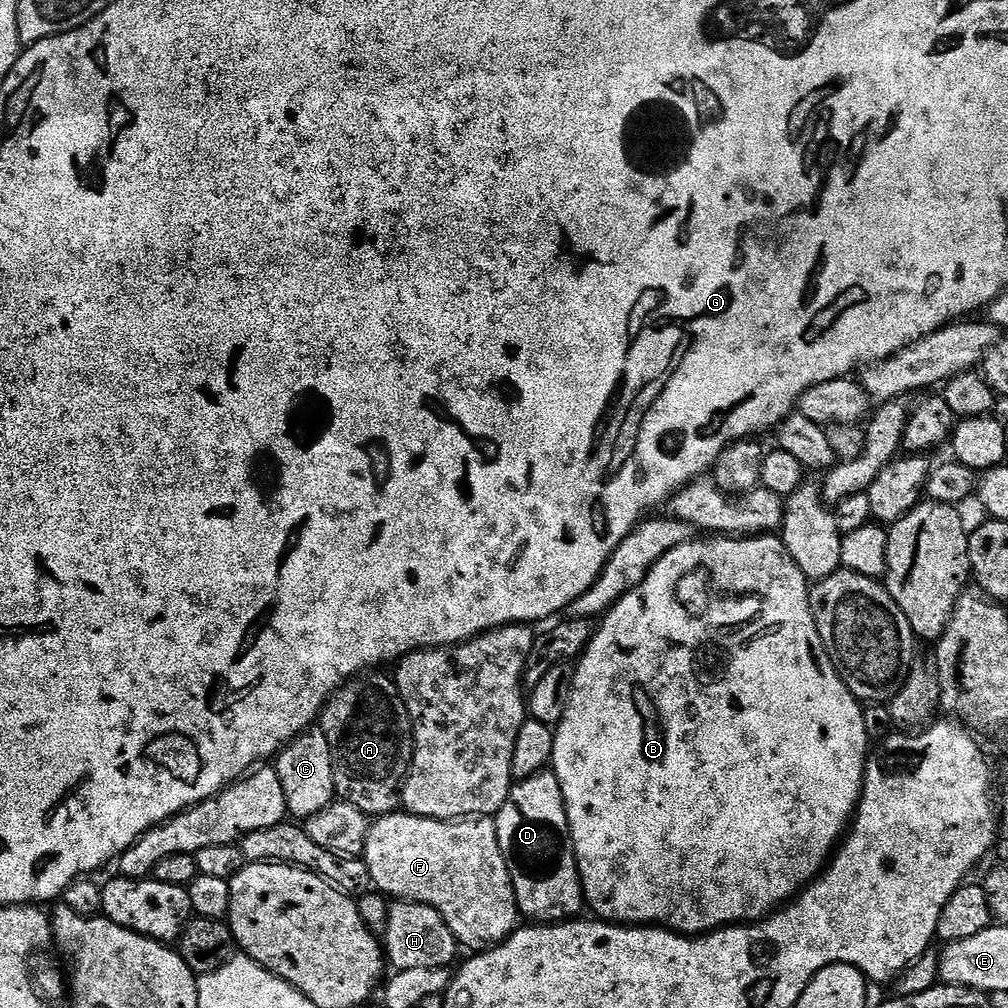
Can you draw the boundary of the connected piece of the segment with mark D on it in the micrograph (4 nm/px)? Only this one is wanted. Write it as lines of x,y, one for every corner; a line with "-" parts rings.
545,770
515,781
494,819
521,917
542,924
559,924
579,917
586,908
584,888
580,884
562,786
556,773

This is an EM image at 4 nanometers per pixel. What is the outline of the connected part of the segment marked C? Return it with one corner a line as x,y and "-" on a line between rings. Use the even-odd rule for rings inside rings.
313,726
293,738
275,757
274,767
278,778
282,778
289,817
300,822
309,820
337,799
330,742
326,742
326,734
319,726

